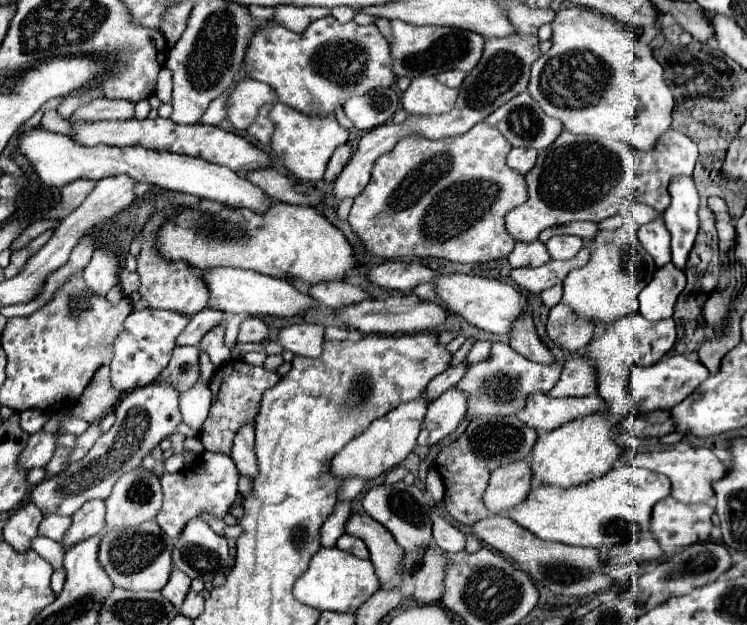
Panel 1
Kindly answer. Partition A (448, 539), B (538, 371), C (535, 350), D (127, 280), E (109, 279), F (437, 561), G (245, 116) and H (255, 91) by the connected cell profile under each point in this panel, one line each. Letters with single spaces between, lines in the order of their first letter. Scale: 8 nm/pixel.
A
B
C
D
E
F
G H

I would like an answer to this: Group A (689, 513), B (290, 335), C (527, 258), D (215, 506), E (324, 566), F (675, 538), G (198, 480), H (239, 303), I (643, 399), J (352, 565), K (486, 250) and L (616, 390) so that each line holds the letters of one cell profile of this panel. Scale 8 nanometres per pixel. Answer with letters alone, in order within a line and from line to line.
A F
B
C
D G
E J
H
I
K
L

